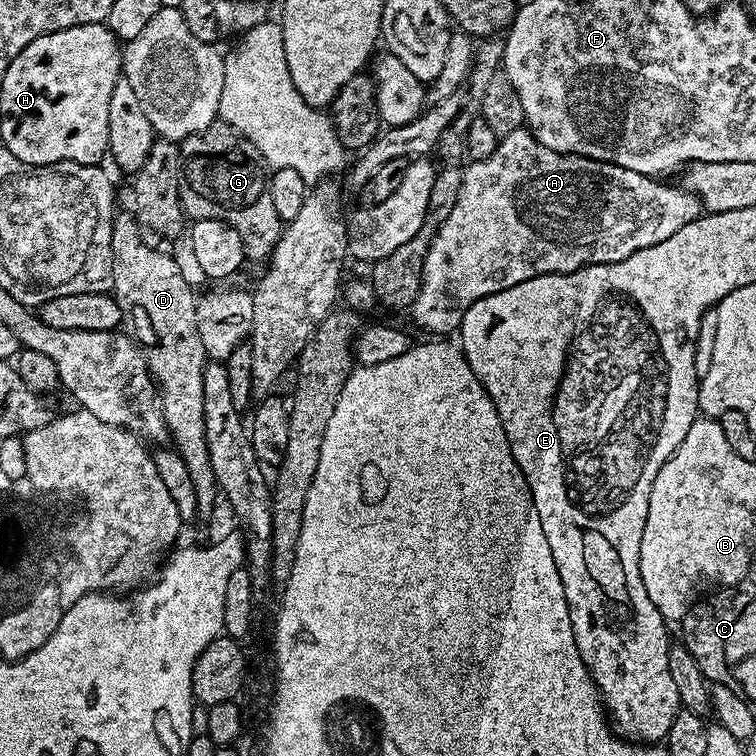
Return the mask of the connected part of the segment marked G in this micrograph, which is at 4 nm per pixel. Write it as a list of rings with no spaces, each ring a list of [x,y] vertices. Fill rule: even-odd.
[[[217,118],[213,124],[206,126],[206,130],[190,134],[183,140],[180,144],[180,157],[184,160],[180,201],[184,207],[185,217],[193,221],[224,220],[230,226],[234,226],[234,230],[238,230],[244,243],[244,255],[249,261],[267,261],[278,239],[278,228],[275,228],[278,217],[274,210],[274,202],[270,199],[270,165],[262,158],[254,142],[250,142],[238,130],[234,130],[234,126],[230,126],[225,120]]]

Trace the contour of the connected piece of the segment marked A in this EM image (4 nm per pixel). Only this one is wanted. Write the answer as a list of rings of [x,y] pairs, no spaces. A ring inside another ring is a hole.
[[[521,130],[503,137],[497,149],[485,161],[471,161],[464,169],[464,181],[450,216],[435,229],[435,236],[430,242],[428,253],[424,259],[424,277],[418,290],[418,298],[414,298],[410,315],[416,319],[420,328],[428,332],[452,332],[459,329],[464,311],[476,300],[487,296],[498,296],[508,288],[519,288],[522,282],[551,276],[554,272],[578,272],[587,264],[623,264],[626,258],[635,256],[638,250],[654,248],[658,242],[666,242],[670,234],[678,234],[682,226],[695,224],[702,215],[702,205],[692,192],[685,192],[683,187],[672,184],[660,184],[659,179],[643,176],[634,170],[626,170],[626,166],[611,164],[605,160],[595,160],[589,156],[567,156],[564,152],[555,152],[542,146],[532,137],[532,133]]]

